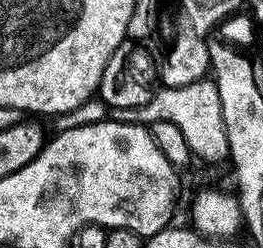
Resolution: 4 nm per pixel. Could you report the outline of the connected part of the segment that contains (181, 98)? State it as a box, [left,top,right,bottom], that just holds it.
[142,79,229,164]

